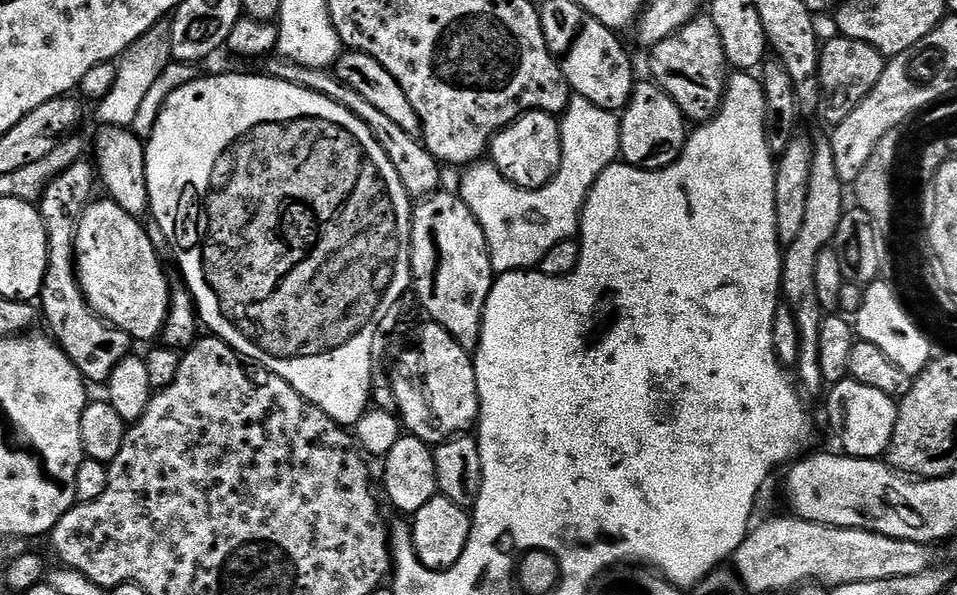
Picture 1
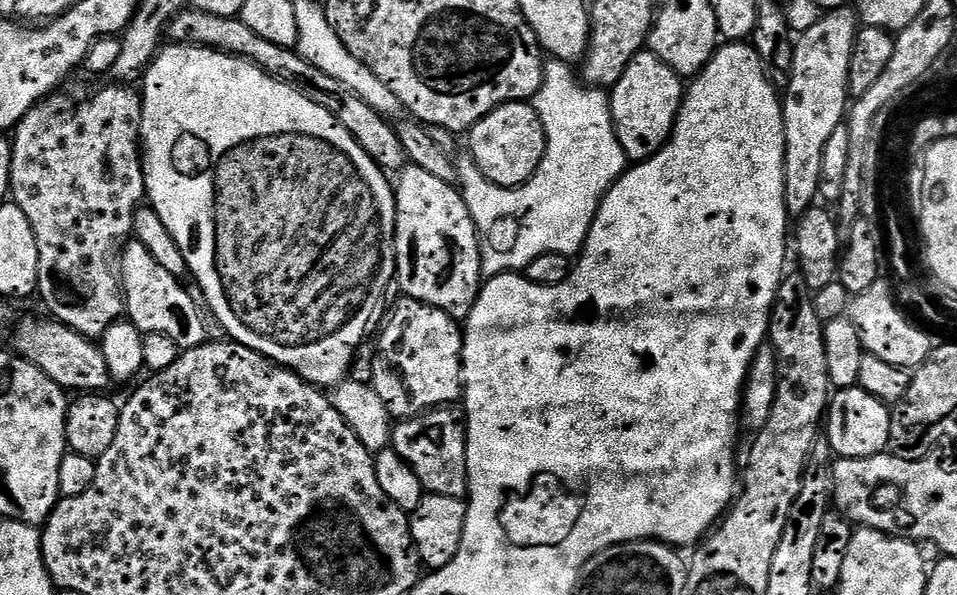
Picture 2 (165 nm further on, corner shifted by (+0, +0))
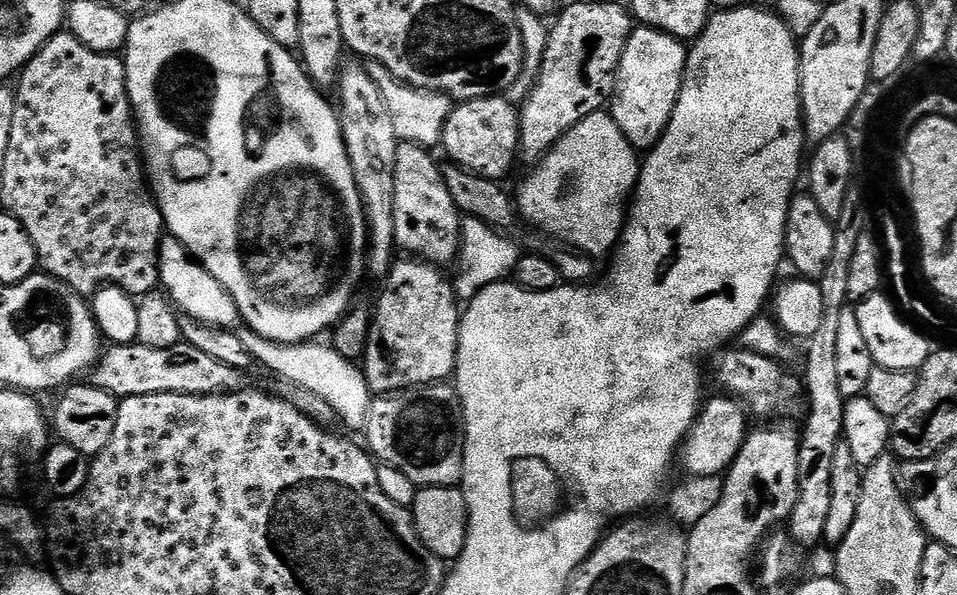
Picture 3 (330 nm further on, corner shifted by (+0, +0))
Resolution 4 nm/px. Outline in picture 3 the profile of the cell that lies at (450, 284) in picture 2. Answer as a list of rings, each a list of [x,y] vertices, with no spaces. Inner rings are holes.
[[[401,143],[394,162],[394,234],[396,248],[409,257],[425,261],[433,266],[445,266],[457,259],[460,251],[460,229],[462,213],[457,208],[450,190],[444,185],[444,174],[441,165],[436,165],[433,153],[419,144]]]

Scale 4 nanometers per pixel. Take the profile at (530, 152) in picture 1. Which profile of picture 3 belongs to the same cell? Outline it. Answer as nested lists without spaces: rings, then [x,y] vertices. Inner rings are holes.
[[[497,94],[494,96],[487,96],[486,98],[478,98],[477,100],[466,100],[460,103],[457,103],[455,107],[452,109],[452,113],[450,114],[450,118],[446,122],[446,126],[444,127],[444,139],[442,141],[442,148],[445,148],[448,151],[448,156],[453,165],[467,168],[468,171],[472,172],[476,176],[484,176],[488,180],[494,180],[497,182],[503,181],[505,178],[504,175],[507,174],[508,171],[512,168],[512,163],[515,162],[516,156],[518,160],[518,153],[520,152],[520,113],[518,111],[517,105],[514,103],[511,104],[508,101],[509,97],[504,94]]]

